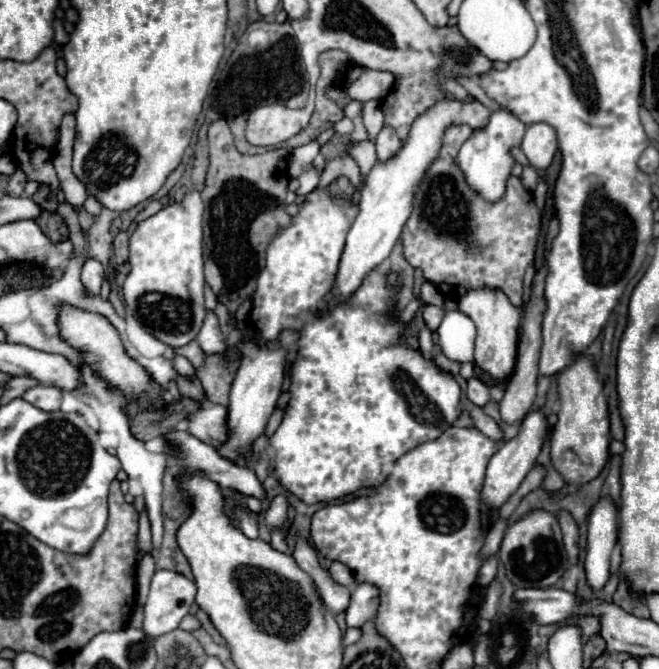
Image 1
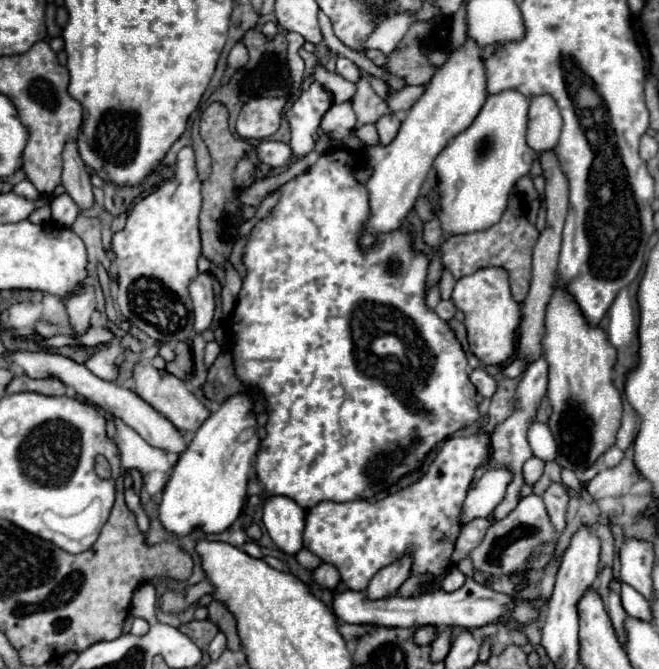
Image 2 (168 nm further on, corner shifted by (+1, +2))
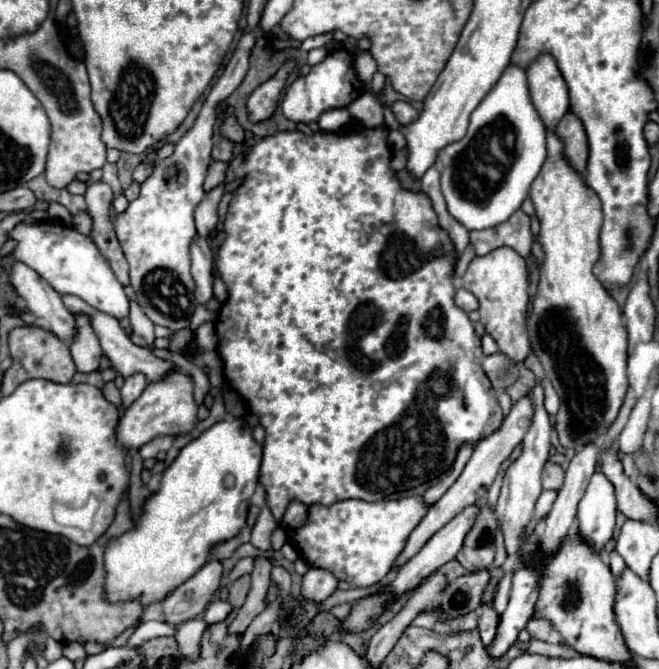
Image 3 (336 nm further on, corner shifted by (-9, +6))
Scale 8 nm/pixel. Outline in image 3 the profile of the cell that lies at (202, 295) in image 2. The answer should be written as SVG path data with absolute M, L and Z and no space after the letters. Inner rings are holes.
M197 236L191 244L191 274L195 280L195 298L207 304L213 298L213 252L205 238Z

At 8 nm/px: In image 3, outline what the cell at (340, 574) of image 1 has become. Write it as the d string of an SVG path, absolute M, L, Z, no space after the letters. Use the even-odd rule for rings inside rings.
M309 568L307 574L303 576L301 594L307 600L323 602L337 590L337 584L339 584L339 578L333 572L323 568Z

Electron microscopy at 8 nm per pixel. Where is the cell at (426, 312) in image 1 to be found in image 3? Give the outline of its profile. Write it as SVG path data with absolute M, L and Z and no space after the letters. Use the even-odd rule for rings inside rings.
M459 288L457 290L457 294L455 294L455 304L461 308L461 310L465 310L465 312L471 312L471 310L477 310L477 298L469 292L469 290L465 290L465 288Z

